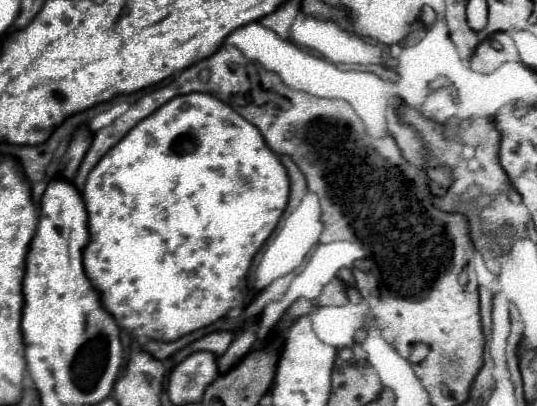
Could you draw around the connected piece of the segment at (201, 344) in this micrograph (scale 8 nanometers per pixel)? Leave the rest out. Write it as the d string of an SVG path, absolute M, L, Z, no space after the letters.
M212 332L212 334L206 334L204 338L196 340L194 344L186 346L182 352L175 354L173 363L177 365L190 354L198 352L198 350L206 350L206 352L212 352L214 356L222 356L226 352L226 348L230 346L232 338L234 338L232 332Z

